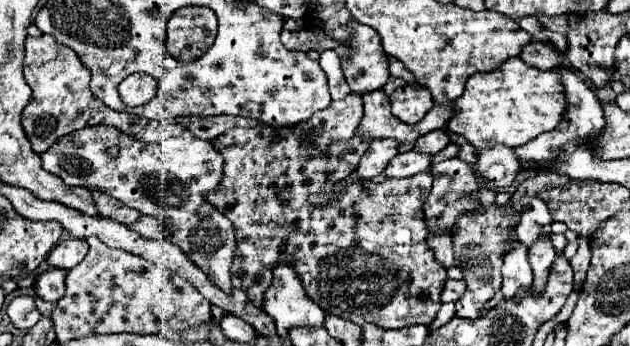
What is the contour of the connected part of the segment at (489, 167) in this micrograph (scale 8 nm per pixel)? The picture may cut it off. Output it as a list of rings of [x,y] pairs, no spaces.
[[[491,147],[487,151],[477,151],[477,163],[473,165],[479,177],[493,187],[509,187],[521,173],[521,165],[509,147]]]

